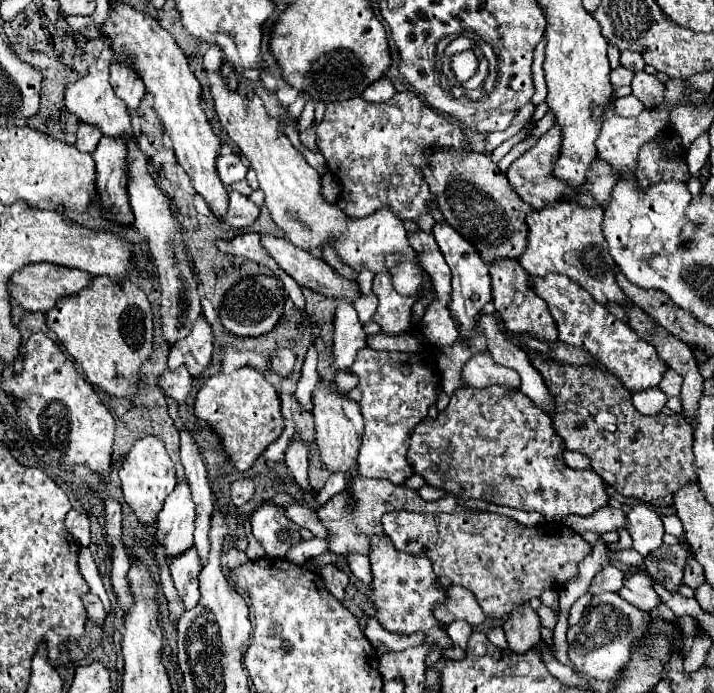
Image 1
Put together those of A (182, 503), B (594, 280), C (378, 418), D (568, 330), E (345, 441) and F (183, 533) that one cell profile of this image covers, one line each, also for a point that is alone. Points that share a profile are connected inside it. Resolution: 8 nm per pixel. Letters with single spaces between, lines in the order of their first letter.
A F
B
C
D
E

